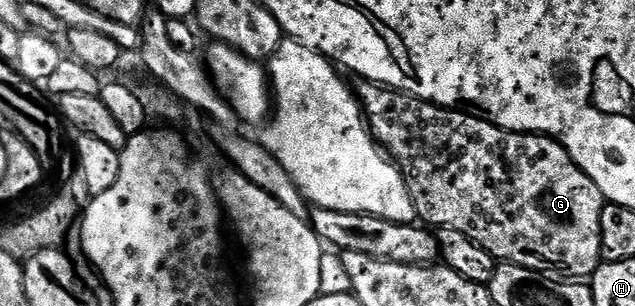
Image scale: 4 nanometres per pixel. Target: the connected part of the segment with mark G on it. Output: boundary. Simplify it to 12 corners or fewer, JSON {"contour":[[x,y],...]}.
{"contour":[[367,81],[416,214],[584,281],[606,200],[551,135]]}

